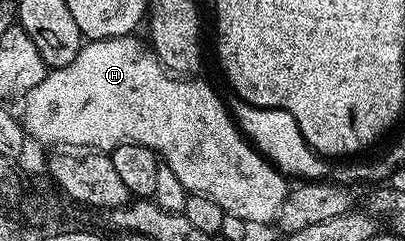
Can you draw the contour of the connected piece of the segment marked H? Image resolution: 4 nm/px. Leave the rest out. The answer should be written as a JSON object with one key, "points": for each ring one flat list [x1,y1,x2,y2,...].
{"points":[[125,36,122,38,98,38,95,40,88,40,81,45,80,51,78,52,78,56,74,56,74,60,70,60,70,64,66,64,65,66,57,66,53,69,47,76,42,80,42,84,38,84,38,88,34,88,28,94,23,95,22,103,24,102,24,114,22,113,22,121,24,124,24,129,26,131,27,137,29,139,37,138,38,141,41,142,44,146,56,146,52,148,87,148,92,152,111,152,114,148,118,148,122,144,142,144,146,148,150,148,154,153,156,153,156,157,160,159,163,165,168,166,170,168,170,172,174,172,174,176,178,176,178,180,182,180,182,184,186,187,189,194,201,194,202,196,206,196,210,200,214,200,214,204,218,204,224,209,225,214,233,214,234,216,241,217,242,220,249,224,255,224,255,222,272,222,275,223,280,216,280,209,282,208,282,204,288,199,288,195,290,193,290,186,287,186,285,175,281,174,279,170,276,169,275,166,272,165,271,162,268,161,267,158,264,157,263,154,260,153,259,150,256,149,255,146,252,145,251,142,248,141,247,138,244,137,239,126,236,125,229,107,224,106,224,102,222,99,216,95,216,90,212,86,207,86,204,82,188,82,192,80,185,80,180,76,173,76,169,71,165,70,164,65,160,63,160,59,156,57,156,53,151,50,147,45,144,46,142,43,136,39,136,36]]}

